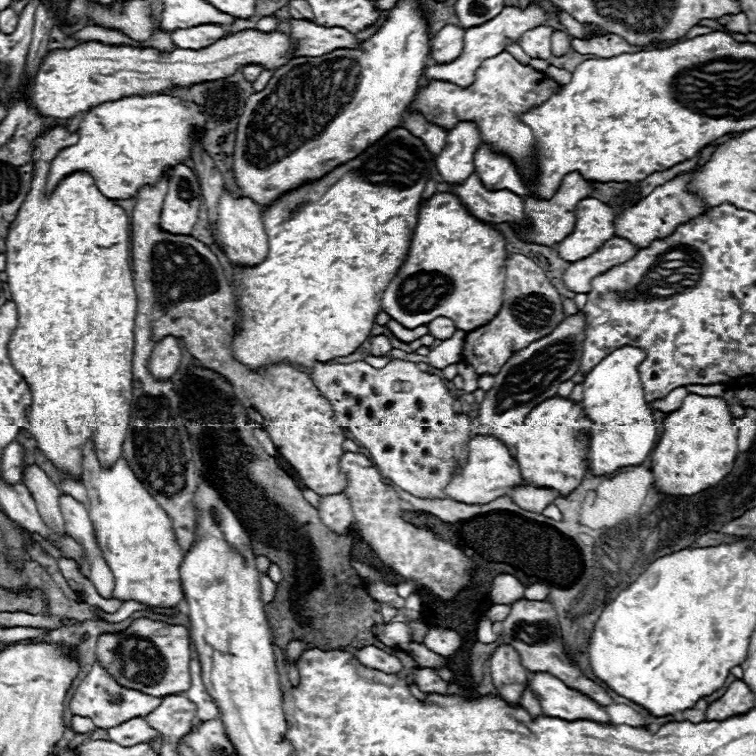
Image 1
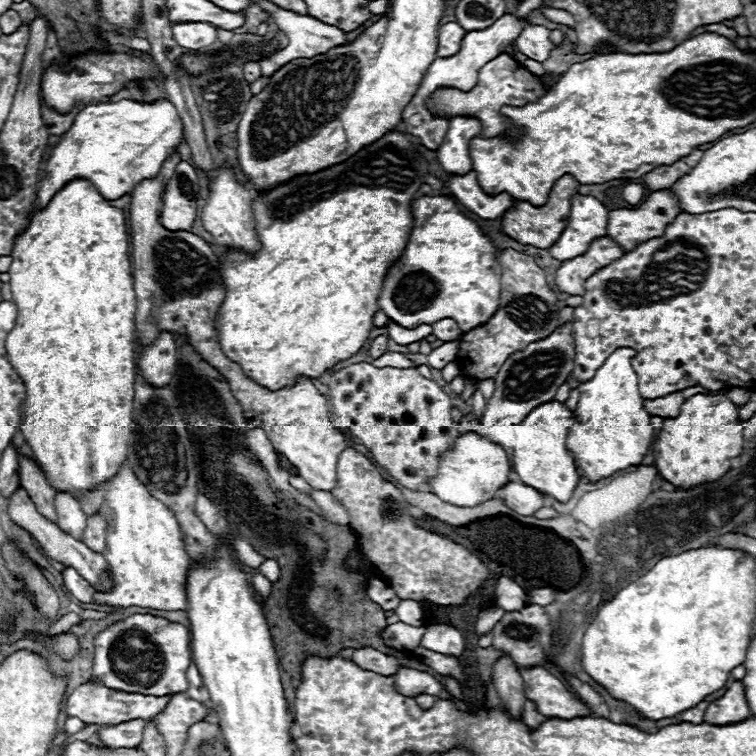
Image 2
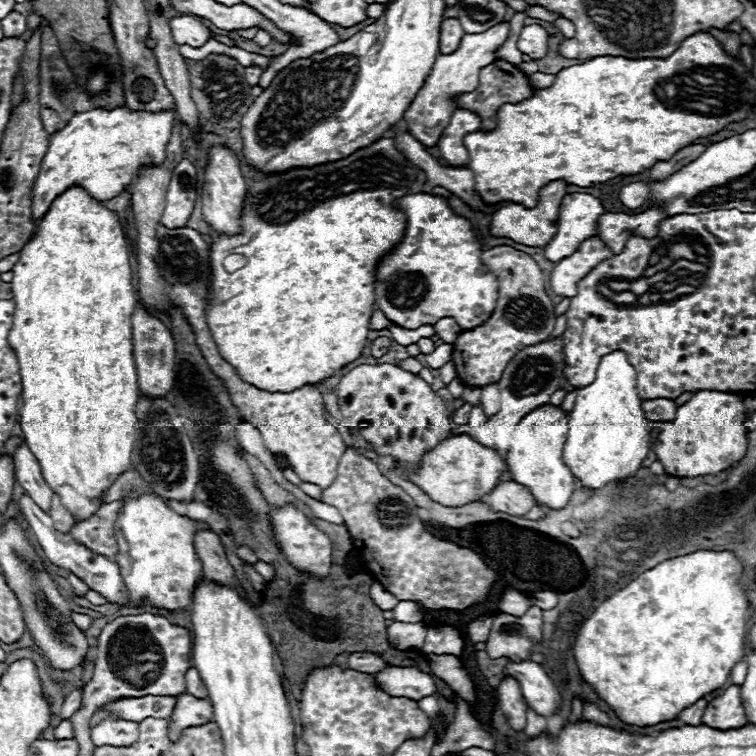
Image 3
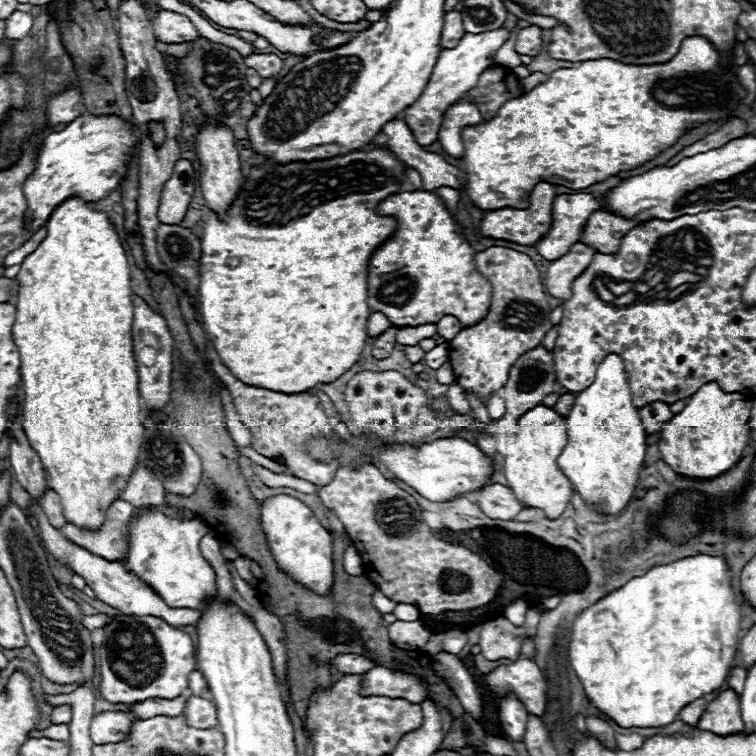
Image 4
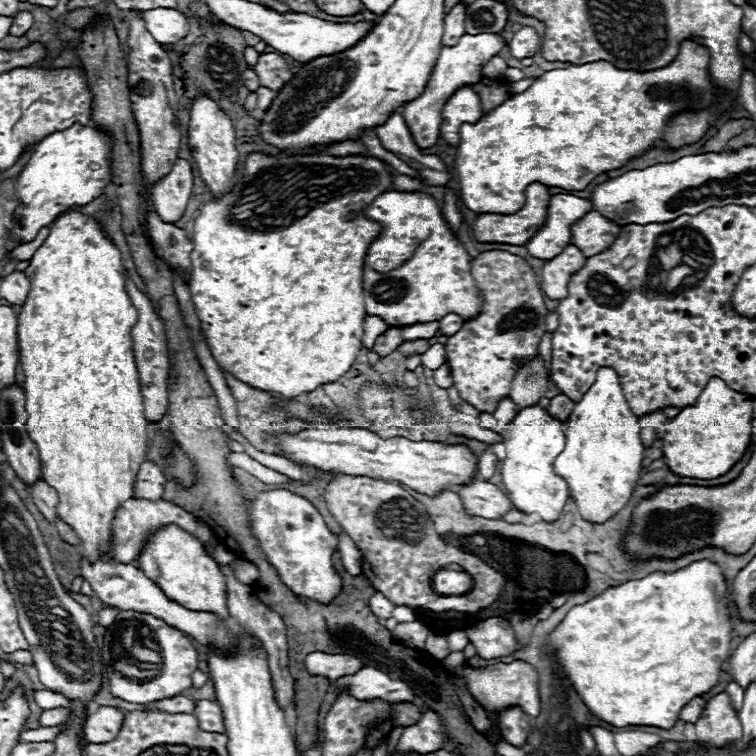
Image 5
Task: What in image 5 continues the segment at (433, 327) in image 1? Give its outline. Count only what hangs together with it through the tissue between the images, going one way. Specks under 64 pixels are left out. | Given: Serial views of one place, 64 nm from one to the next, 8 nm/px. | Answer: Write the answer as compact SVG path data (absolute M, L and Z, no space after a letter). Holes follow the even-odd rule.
M446 314L438 322L440 322L440 332L444 336L454 336L462 328L462 324L464 324L464 320L458 314Z

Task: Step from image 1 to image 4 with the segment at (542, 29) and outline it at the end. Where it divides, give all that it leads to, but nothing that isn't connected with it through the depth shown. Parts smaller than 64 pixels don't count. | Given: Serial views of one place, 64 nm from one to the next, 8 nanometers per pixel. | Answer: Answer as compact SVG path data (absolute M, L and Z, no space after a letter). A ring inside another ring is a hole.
M538 26L522 28L516 36L514 50L526 56L538 56L542 52L542 30Z

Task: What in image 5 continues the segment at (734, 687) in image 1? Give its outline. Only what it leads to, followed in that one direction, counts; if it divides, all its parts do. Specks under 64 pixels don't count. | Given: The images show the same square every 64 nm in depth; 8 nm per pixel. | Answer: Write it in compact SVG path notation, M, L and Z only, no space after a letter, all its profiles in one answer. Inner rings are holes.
M726 692L708 700L702 716L698 718L698 722L694 722L694 726L698 742L714 748L734 746L742 738L742 726L738 714L732 710Z

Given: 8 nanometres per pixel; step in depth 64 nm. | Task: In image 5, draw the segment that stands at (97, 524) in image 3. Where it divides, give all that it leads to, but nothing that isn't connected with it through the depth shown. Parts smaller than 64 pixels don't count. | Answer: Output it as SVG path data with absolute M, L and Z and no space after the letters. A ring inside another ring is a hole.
M132 498L132 500L124 502L124 504L120 506L120 510L116 512L116 520L114 520L114 526L112 526L114 548L112 548L110 558L116 560L116 562L122 562L122 564L136 562L136 560L140 558L140 552L142 552L144 544L148 542L150 534L152 534L154 530L158 530L160 526L168 526L168 524L176 524L176 526L184 528L186 532L194 534L196 538L200 538L200 542L202 542L204 546L206 546L208 542L212 542L212 538L214 538L212 528L210 528L204 520L196 518L194 514L190 514L190 512L186 512L184 508L176 506L174 502L168 502L168 500L164 500L164 498L160 498L160 500L136 500L136 498ZM60 518L54 520L54 526L56 526L56 530L58 530L58 536L60 536L64 542L68 542L68 544L76 544L76 542L80 542L80 540L76 538L74 530L72 530L68 524L64 524Z

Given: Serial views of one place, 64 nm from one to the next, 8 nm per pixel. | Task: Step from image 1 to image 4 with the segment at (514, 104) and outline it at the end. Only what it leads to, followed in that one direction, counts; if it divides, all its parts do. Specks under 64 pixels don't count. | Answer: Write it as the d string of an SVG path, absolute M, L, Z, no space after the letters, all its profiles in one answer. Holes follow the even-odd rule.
M506 66L484 70L478 84L468 92L468 98L476 100L476 106L482 112L484 120L490 120L502 102L518 96L522 96L518 78Z

